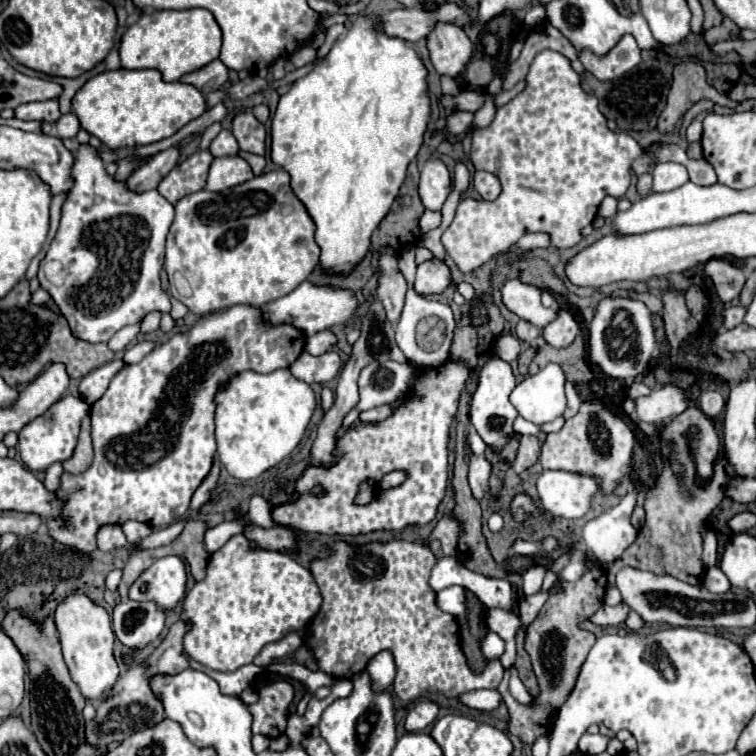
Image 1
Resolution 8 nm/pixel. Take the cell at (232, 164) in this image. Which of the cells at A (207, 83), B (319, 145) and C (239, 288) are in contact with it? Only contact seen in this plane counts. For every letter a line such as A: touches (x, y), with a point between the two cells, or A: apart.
A: apart
B: apart
C: touches (228, 188)

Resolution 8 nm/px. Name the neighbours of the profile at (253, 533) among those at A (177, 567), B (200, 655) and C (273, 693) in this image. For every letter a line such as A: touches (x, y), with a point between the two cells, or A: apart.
A: apart
B: touches (267, 549)
C: apart

